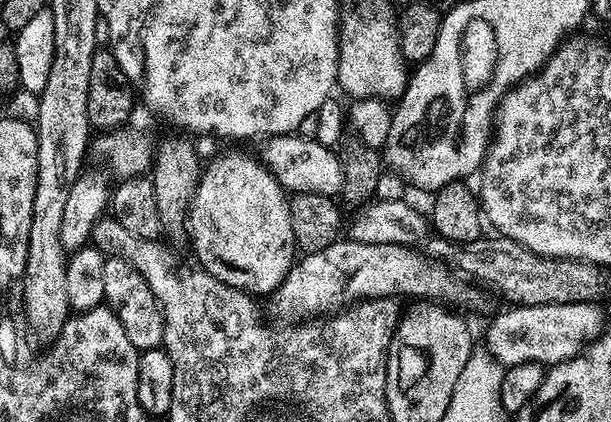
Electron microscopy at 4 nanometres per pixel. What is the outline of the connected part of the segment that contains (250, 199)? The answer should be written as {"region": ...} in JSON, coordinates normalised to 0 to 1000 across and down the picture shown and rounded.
{"region":[[[367,360],[332,391],[318,469],[304,505],[304,552],[314,566],[319,623],[357,659],[357,668],[370,668],[370,678],[383,678],[398,692],[445,697],[476,640],[488,590],[481,536],[475,536],[473,467],[444,403],[421,372],[419,379],[399,360]]]}

